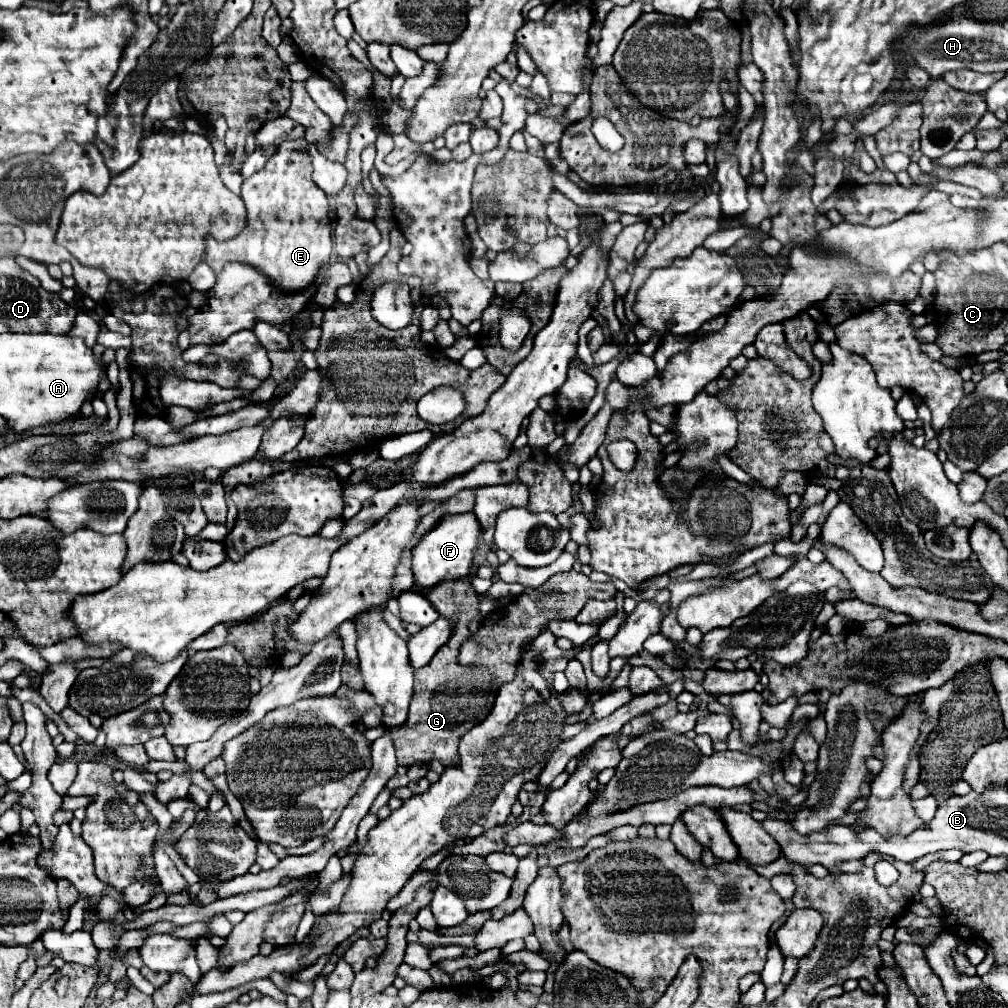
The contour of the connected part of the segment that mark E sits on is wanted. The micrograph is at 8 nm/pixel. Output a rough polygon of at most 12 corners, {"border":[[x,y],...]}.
{"border":[[303,140],[243,180],[247,226],[207,238],[241,262],[303,292],[329,262],[329,200]]}

